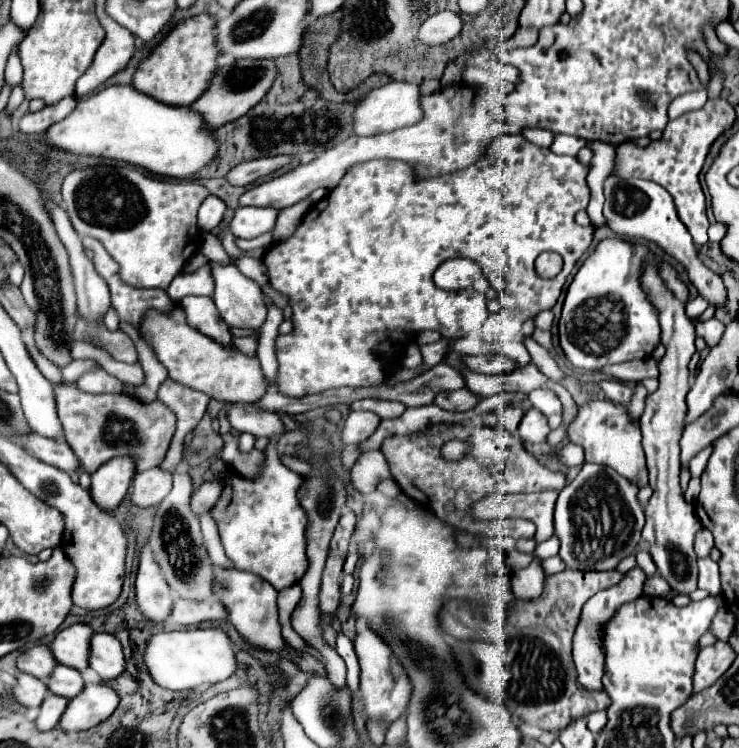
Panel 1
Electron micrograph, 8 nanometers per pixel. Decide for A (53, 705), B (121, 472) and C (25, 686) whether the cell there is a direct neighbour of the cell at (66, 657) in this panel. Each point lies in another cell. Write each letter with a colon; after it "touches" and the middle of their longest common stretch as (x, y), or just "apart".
A: apart
B: apart
C: apart

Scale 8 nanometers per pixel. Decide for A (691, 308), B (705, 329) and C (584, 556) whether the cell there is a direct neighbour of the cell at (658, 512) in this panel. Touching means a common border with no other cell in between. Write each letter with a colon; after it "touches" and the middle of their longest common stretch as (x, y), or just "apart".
A: touches (686, 314)
B: touches (694, 328)
C: touches (644, 524)

